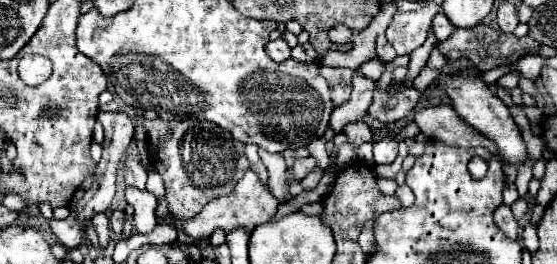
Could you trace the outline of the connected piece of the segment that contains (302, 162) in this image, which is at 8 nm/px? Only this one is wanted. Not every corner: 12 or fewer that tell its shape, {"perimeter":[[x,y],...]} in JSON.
{"perimeter":[[314,157],[296,159],[292,175],[302,181],[316,167]]}

